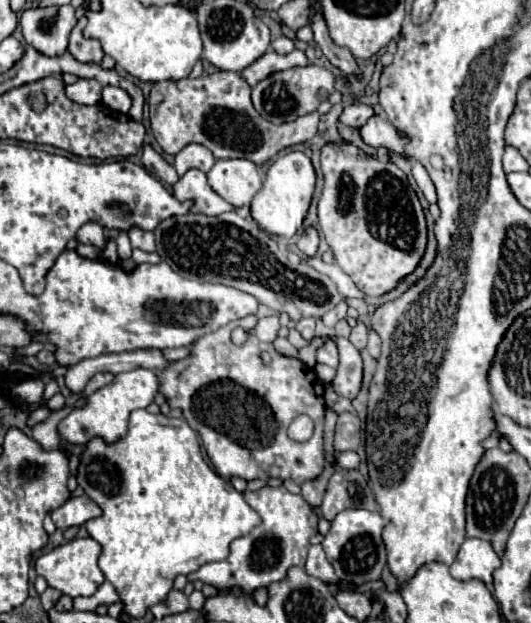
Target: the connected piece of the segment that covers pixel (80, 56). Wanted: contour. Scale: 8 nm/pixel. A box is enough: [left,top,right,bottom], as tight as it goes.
[69,18,103,64]

